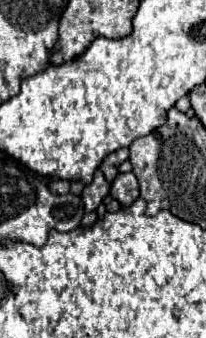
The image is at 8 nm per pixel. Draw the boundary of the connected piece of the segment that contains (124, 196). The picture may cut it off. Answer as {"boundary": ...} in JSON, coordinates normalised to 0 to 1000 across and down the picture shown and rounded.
{"boundary":[[[578,512],[549,541],[529,577],[587,601],[587,612],[626,612],[655,589],[675,589],[675,536],[646,512]]]}

